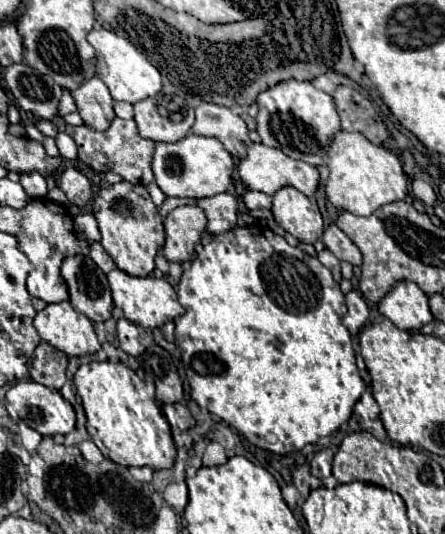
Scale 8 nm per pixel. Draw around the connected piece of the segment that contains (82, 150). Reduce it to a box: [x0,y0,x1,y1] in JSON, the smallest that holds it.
[67,117,155,185]

